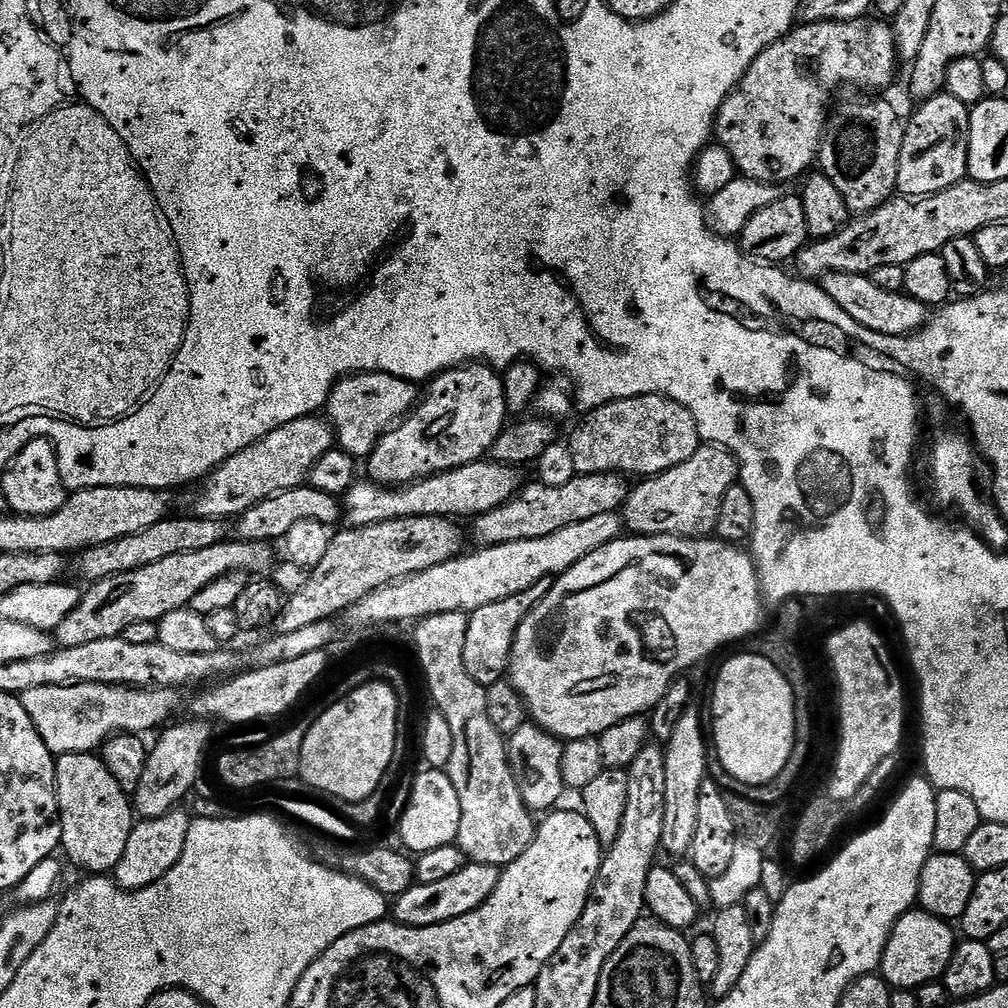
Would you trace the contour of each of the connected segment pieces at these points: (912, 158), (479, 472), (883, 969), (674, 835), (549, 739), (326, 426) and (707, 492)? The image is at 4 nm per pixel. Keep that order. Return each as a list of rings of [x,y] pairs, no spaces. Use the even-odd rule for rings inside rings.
[[[947,94],[931,96],[923,101],[912,117],[907,117],[898,162],[897,193],[904,198],[933,196],[968,176],[969,105]]]
[[[491,458],[476,460],[449,472],[427,476],[417,484],[385,488],[371,482],[357,482],[342,497],[342,520],[345,525],[365,528],[378,522],[410,518],[411,516],[447,516],[475,518],[502,506],[522,487],[522,479],[511,464],[497,464]]]
[[[923,910],[907,912],[898,918],[886,942],[884,957],[880,960],[879,975],[896,990],[915,990],[931,980],[940,980],[958,943],[957,933],[952,933],[953,925]]]
[[[689,706],[688,709],[682,714],[682,718],[678,718],[678,722],[674,726],[674,730],[670,734],[670,738],[663,745],[664,757],[666,758],[666,818],[662,822],[662,842],[660,843],[661,849],[666,853],[669,852],[669,857],[672,858],[684,858],[692,851],[692,843],[694,842],[694,830],[698,830],[698,798],[700,797],[700,791],[702,790],[702,782],[709,779],[710,772],[708,772],[708,756],[710,760],[710,740],[706,735],[706,720],[700,717],[700,712],[696,709],[696,706]]]
[[[535,722],[521,723],[511,729],[507,737],[508,764],[520,787],[524,805],[533,814],[544,814],[555,809],[556,804],[566,795],[564,779],[562,778],[562,754],[564,744],[559,736],[553,736],[545,728]],[[524,724],[524,725],[523,725]],[[521,727],[521,728],[520,728]],[[540,812],[540,813],[539,813]]]
[[[319,415],[303,416],[294,422],[286,422],[286,426],[278,426],[266,438],[246,446],[246,450],[238,450],[226,462],[222,462],[218,467],[203,477],[200,489],[196,492],[196,497],[192,500],[191,511],[202,518],[227,519],[239,518],[250,506],[262,502],[271,496],[277,496],[279,492],[285,492],[291,488],[299,488],[307,481],[310,470],[336,444],[335,431],[327,419],[319,420]]]
[[[705,443],[686,462],[674,466],[656,476],[650,476],[639,481],[640,484],[631,489],[628,503],[622,509],[622,520],[629,533],[638,536],[687,536],[689,538],[704,538],[715,533],[718,522],[718,510],[722,498],[726,498],[726,490],[738,483],[740,465],[735,456],[718,444]]]

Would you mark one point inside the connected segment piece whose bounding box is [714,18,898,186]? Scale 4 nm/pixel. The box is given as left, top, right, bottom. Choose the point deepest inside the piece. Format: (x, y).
(772, 124)

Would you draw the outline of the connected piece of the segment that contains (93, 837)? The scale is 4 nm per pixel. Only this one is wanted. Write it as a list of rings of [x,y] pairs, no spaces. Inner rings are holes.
[[[75,752],[59,757],[56,762],[56,797],[60,807],[62,852],[65,852],[88,874],[108,874],[116,869],[126,842],[130,842],[134,808],[129,793],[114,782],[114,774],[106,770],[99,755]]]

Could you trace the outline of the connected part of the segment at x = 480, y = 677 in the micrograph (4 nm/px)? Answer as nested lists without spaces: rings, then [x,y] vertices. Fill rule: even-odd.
[[[553,577],[542,578],[530,590],[522,590],[510,598],[502,598],[498,602],[490,602],[482,606],[477,612],[471,613],[468,618],[466,630],[466,646],[462,650],[462,658],[466,662],[466,670],[474,682],[485,686],[496,686],[505,679],[512,663],[512,647],[516,641],[518,630],[531,612],[536,609],[538,602],[546,598],[546,594],[552,589]]]

